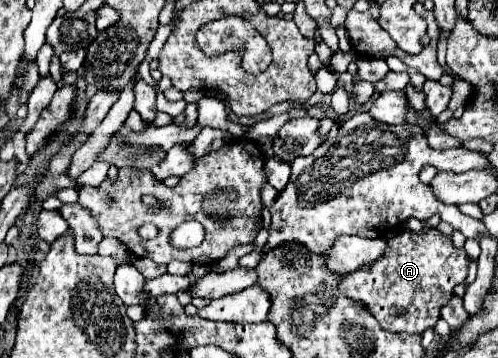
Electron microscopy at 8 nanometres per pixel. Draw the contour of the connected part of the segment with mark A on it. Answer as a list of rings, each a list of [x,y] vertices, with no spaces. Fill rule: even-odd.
[[[431,227],[423,233],[403,231],[389,239],[387,253],[375,265],[349,273],[343,281],[343,291],[347,297],[363,301],[385,329],[421,335],[437,323],[441,305],[453,297],[453,287],[465,281],[467,265],[465,251],[457,251],[451,237],[441,235],[437,229]]]

